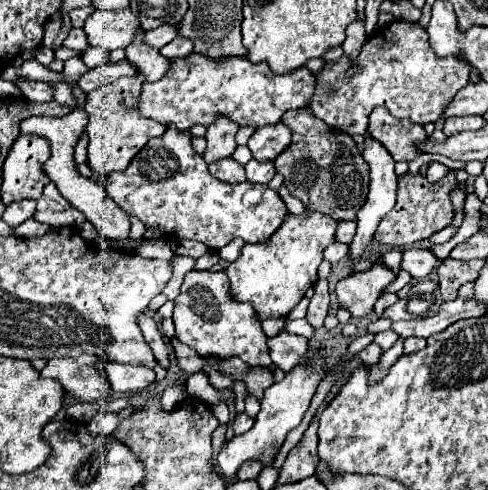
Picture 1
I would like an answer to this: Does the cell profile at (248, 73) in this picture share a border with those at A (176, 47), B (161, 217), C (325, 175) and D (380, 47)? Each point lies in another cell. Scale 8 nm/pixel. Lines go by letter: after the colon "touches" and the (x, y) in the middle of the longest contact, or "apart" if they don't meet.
A: touches (181, 56)
B: touches (177, 128)
C: touches (291, 109)
D: touches (313, 91)

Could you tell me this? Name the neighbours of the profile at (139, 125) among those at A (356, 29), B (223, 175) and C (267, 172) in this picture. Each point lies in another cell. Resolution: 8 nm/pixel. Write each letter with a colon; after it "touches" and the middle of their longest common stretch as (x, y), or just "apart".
A: apart
B: apart
C: apart

